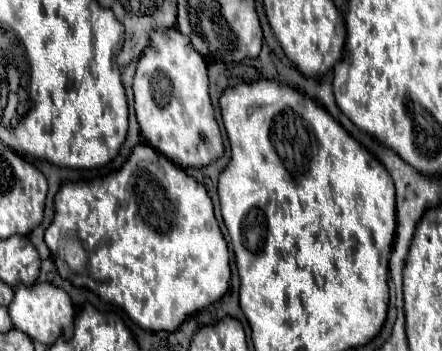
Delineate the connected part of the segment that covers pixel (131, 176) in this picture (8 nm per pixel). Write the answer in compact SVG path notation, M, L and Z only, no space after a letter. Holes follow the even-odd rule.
M136 146L124 166L106 176L62 184L54 198L54 208L56 214L44 240L60 276L76 286L92 290L106 302L118 304L144 330L176 332L188 316L220 300L230 288L230 254L206 188L182 168L152 150L152 146ZM70 234L76 234L86 250L86 268L82 272L72 270L58 254L58 242Z

